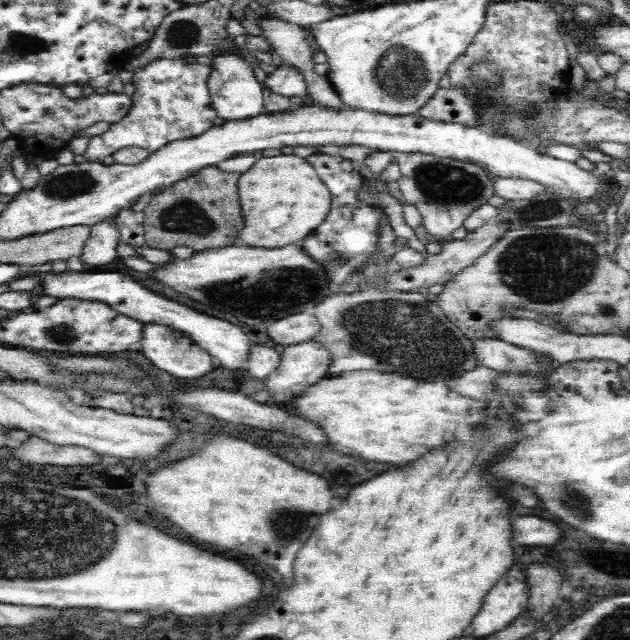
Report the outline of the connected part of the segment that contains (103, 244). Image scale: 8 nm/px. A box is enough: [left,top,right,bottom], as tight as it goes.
[80,215,121,265]

